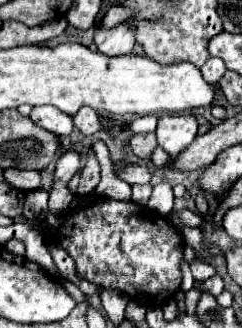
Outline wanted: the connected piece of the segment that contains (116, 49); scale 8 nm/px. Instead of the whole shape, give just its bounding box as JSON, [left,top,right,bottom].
[95,23,135,55]

